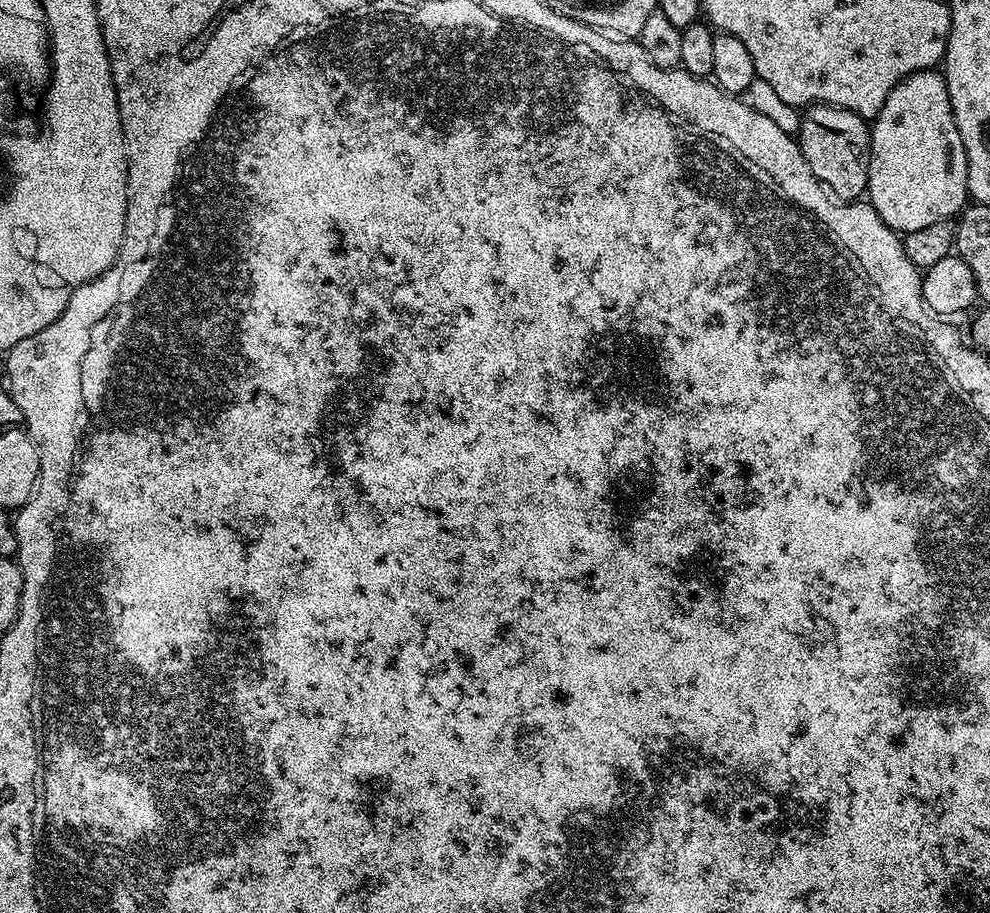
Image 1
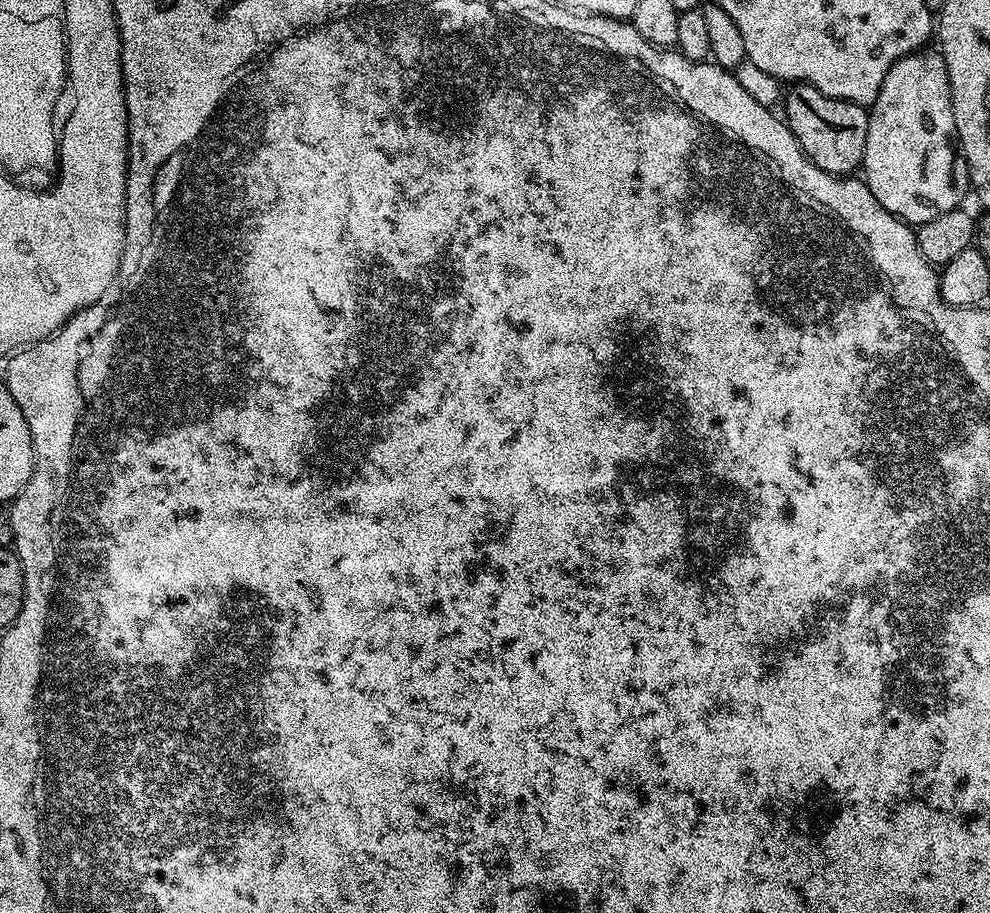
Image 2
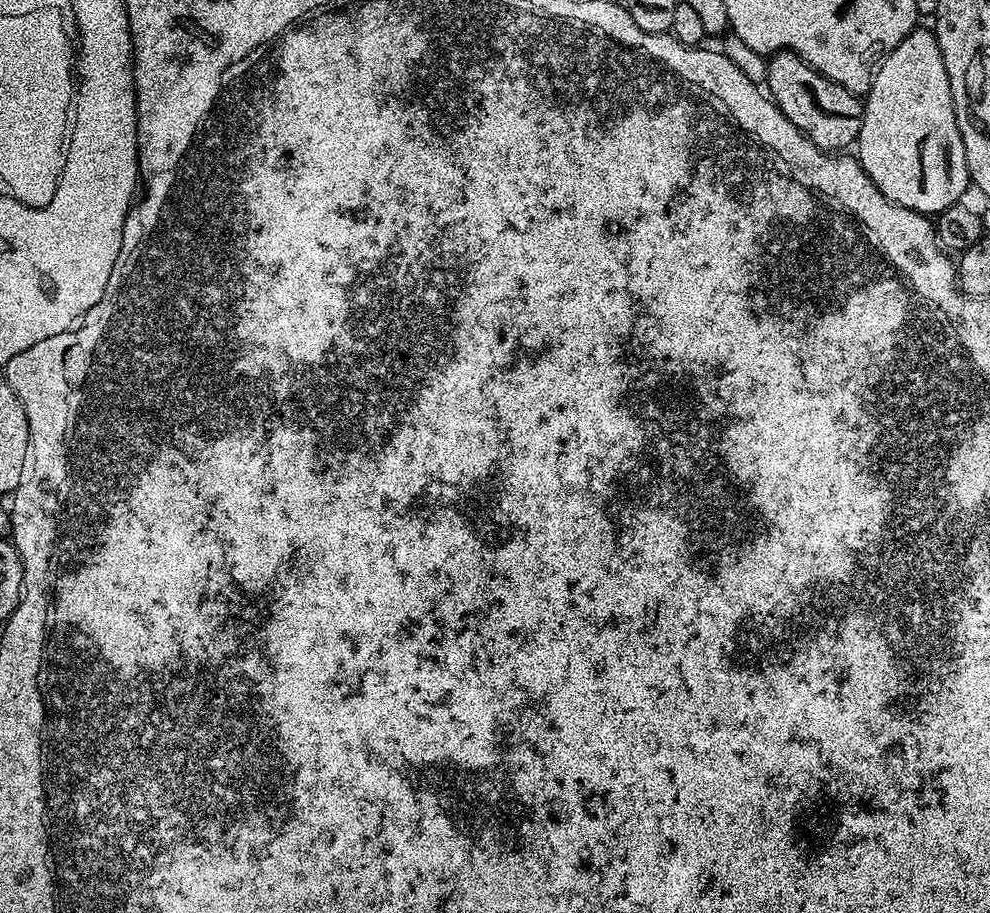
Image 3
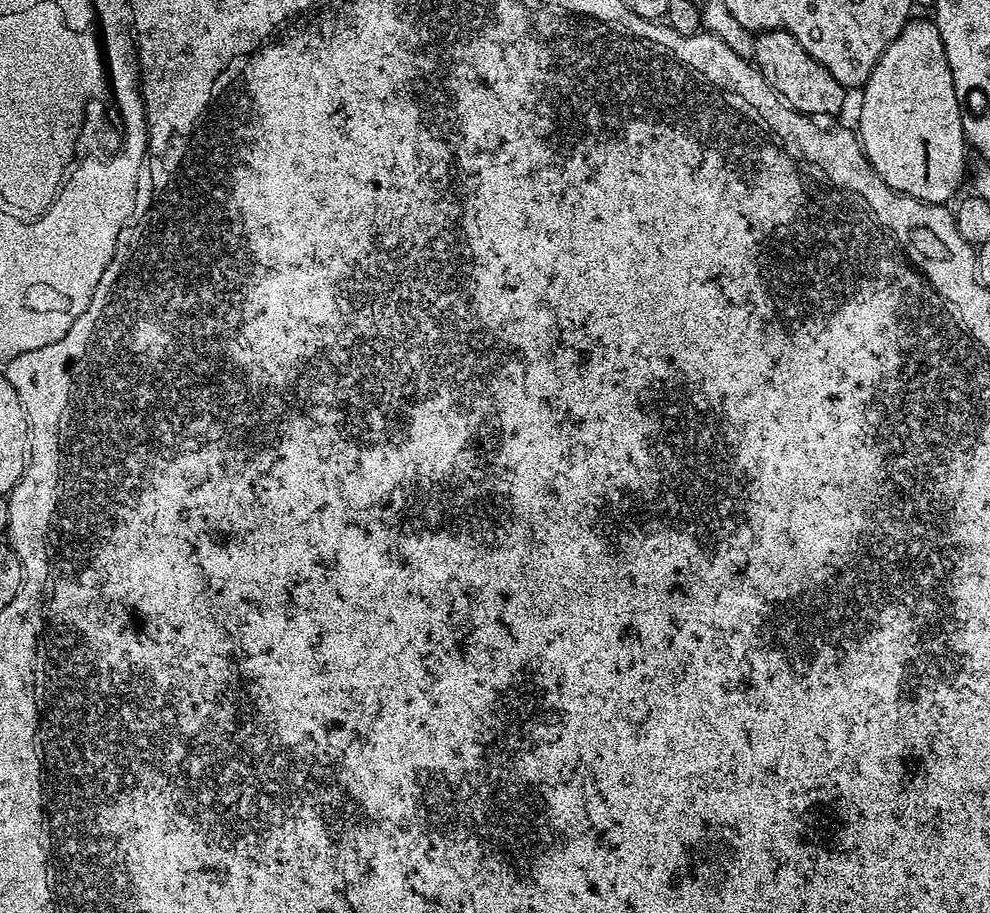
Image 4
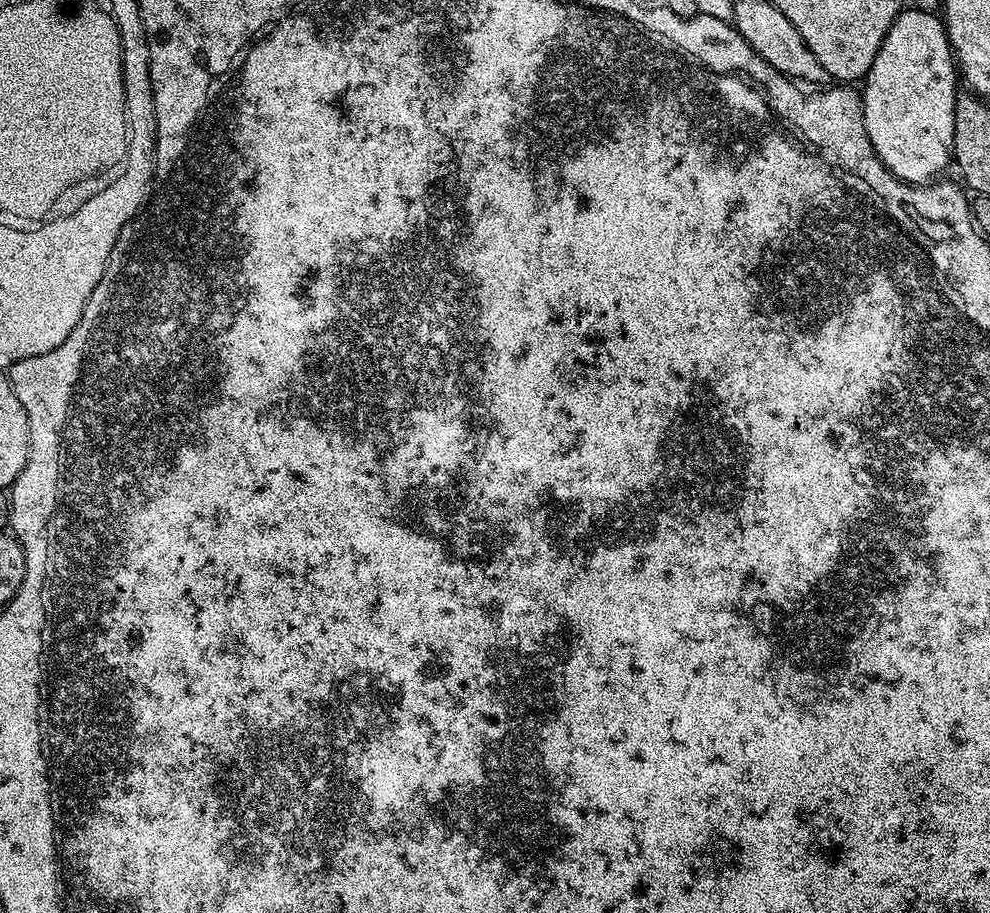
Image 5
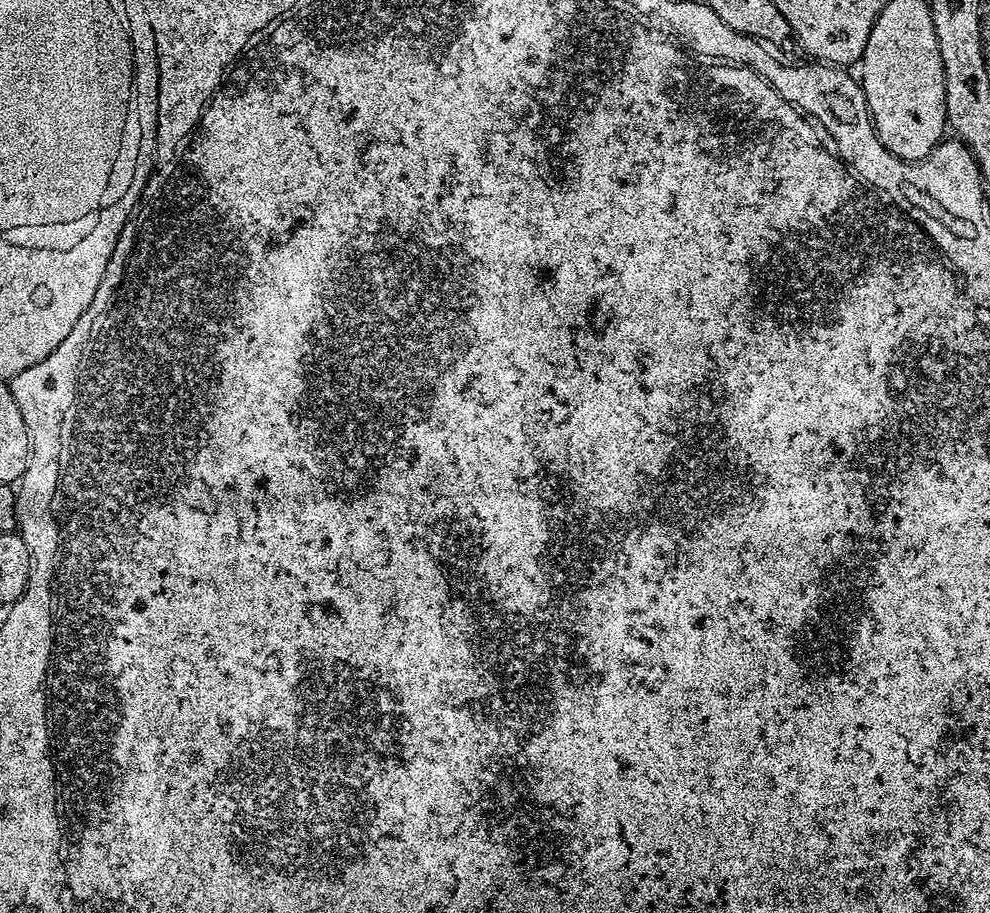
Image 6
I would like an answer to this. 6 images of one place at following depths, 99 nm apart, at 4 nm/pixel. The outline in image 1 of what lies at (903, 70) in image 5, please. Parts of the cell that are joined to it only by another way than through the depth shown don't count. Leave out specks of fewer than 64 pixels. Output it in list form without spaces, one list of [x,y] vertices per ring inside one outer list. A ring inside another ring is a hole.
[[[939,71],[915,72],[904,80],[900,80],[898,86],[894,86],[894,90],[890,90],[882,110],[871,121],[870,127],[872,129],[872,145],[870,146],[870,166],[868,167],[868,191],[866,196],[872,205],[872,209],[880,215],[882,222],[886,222],[886,226],[890,226],[897,234],[922,230],[922,226],[931,226],[931,224],[939,220],[955,217],[965,207],[966,201],[969,199],[966,150],[962,146],[962,138],[958,134],[958,126],[954,122],[948,87]]]

